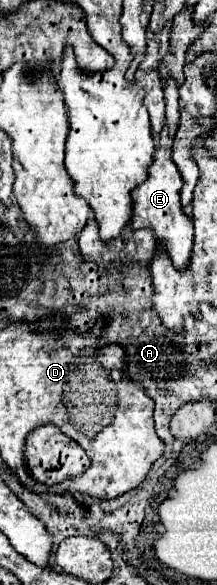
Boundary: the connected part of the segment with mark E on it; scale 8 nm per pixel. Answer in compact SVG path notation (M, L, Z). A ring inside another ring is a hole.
M172 77L166 79L164 85L164 101L166 101L166 119L164 119L164 129L160 131L160 143L158 149L154 153L154 161L148 167L148 177L144 183L140 183L136 189L132 189L132 229L152 229L158 237L158 241L166 247L168 255L172 257L174 267L182 269L184 265L188 265L190 259L190 251L192 251L192 243L194 243L194 227L192 227L192 219L184 213L182 205L180 205L180 187L182 187L182 179L180 173L176 169L176 165L172 163L172 141L174 141L174 133L178 127L178 85Z

